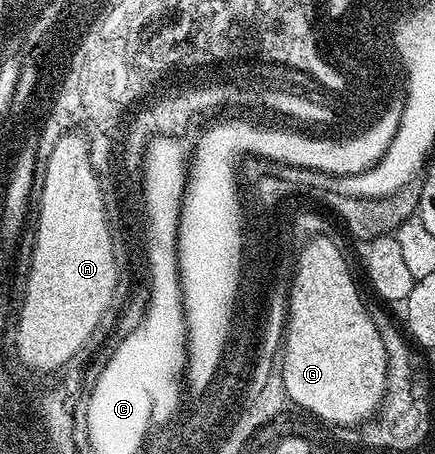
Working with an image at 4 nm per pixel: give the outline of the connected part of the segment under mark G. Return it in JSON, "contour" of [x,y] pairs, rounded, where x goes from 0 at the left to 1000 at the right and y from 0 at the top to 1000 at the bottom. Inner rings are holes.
{"contour":[[[738,529],[724,533],[724,542],[697,559],[697,577],[687,577],[687,612],[678,619],[678,656],[669,665],[660,850],[669,850],[669,868],[687,877],[690,905],[770,921],[802,943],[816,943],[844,930],[880,888],[890,855],[890,784],[855,685],[844,685],[798,575],[800,562],[770,551],[756,531]]]}

